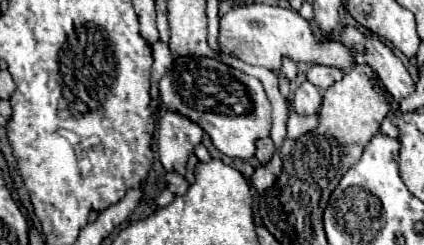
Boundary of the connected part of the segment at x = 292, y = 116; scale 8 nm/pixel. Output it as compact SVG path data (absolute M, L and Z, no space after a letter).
M294 111L289 113L287 120L287 137L289 139L299 139L301 135L313 131L319 125L317 114L311 116L299 116Z

